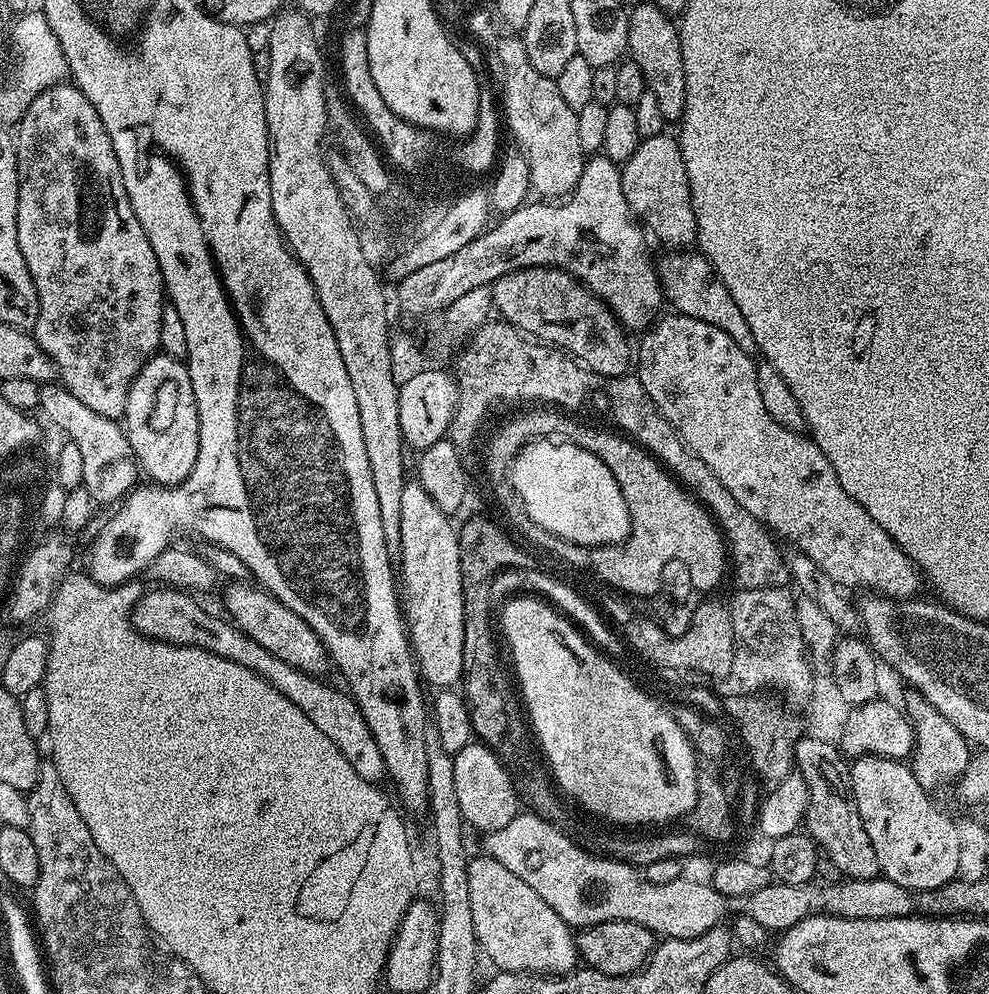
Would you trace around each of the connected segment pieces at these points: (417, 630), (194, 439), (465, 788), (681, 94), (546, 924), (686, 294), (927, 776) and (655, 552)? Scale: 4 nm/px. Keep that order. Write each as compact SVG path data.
M409 482L402 490L402 542L400 543L400 554L398 557L398 578L402 583L402 611L406 617L406 627L408 630L408 638L412 645L414 659L418 665L419 673L422 675L423 681L433 684L433 689L448 690L453 686L461 683L465 674L464 670L464 598L466 595L466 586L462 582L462 570L458 566L458 532L454 527L453 521L443 512L438 510L438 506L434 506L434 500L430 498L430 494L426 494L426 490L422 490L422 486L418 482Z
M157 354L144 361L142 370L136 373L134 382L130 386L128 391L128 397L126 398L126 406L122 410L122 427L126 438L130 442L130 447L135 456L139 471L147 477L153 484L163 484L165 486L171 486L174 484L180 484L190 474L190 470L194 470L194 462L198 462L198 446L200 445L200 423L198 422L198 406L196 405L196 399L194 398L194 386L190 382L190 374L188 373L188 366L184 360L175 360L173 356L165 356L163 354Z
M473 742L458 750L454 762L454 786L458 790L458 806L462 806L462 818L469 829L481 828L487 834L502 830L518 815L516 785L503 761L483 742Z
M640 4L628 12L628 51L630 60L642 70L645 86L658 101L665 122L678 122L686 106L686 70L682 66L680 29L671 15L655 4Z
M486 854L471 857L467 882L477 943L497 971L564 975L580 962L575 933L532 886Z
M676 250L671 254L664 255L668 256L662 257L661 260L659 257L658 271L660 273L660 287L664 290L665 301L669 305L673 304L676 307L673 309L679 315L710 322L710 326L718 326L718 330L730 334L730 338L734 338L734 342L738 342L738 346L742 346L742 350L746 350L749 354L755 353L757 347L754 342L754 334L750 334L750 326L746 326L746 318L742 318L742 310L738 310L734 298L730 298L730 290L726 290L722 278L718 278L718 274L712 269L712 263L696 250Z
M908 690L904 696L904 704L903 707L906 709L906 715L912 724L912 733L916 739L910 757L910 767L916 773L918 782L926 789L935 790L939 784L950 783L949 785L951 785L953 782L959 781L968 766L970 745L958 730L958 726L954 726L954 722L950 722L950 718L938 714L938 710L934 710L934 706L930 706L926 697L921 696L915 690Z
M631 439L624 444L608 444L608 469L610 474L614 474L630 510L634 550L648 554L648 566L658 566L665 580L676 578L676 586L680 590L708 592L718 587L728 572L727 541L707 508L684 489L655 456L645 452Z

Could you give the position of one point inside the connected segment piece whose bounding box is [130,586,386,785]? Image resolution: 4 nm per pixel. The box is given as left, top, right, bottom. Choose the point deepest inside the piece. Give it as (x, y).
(169, 614)

